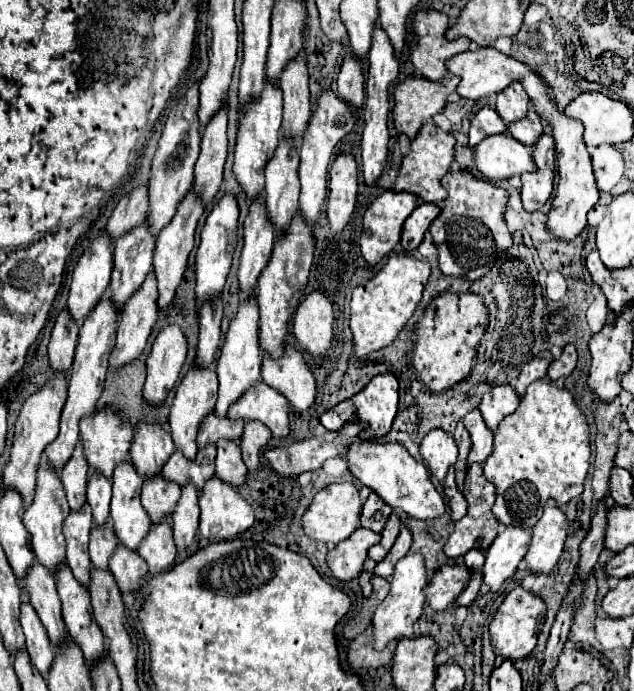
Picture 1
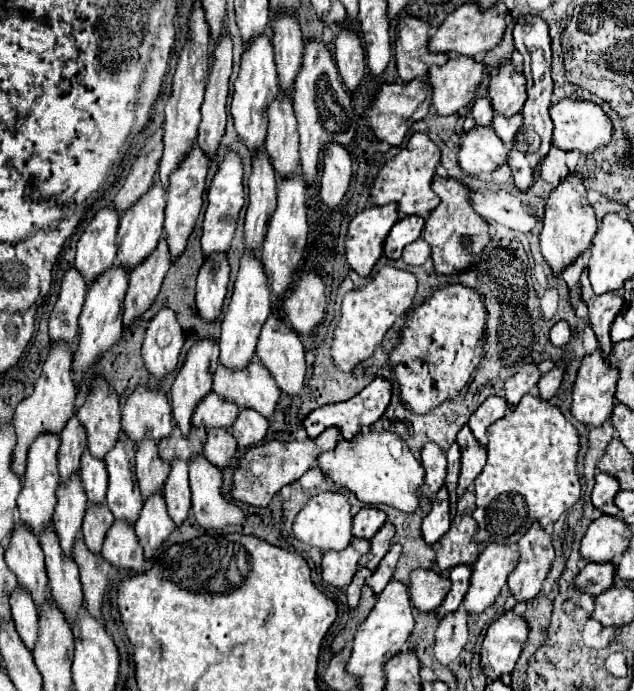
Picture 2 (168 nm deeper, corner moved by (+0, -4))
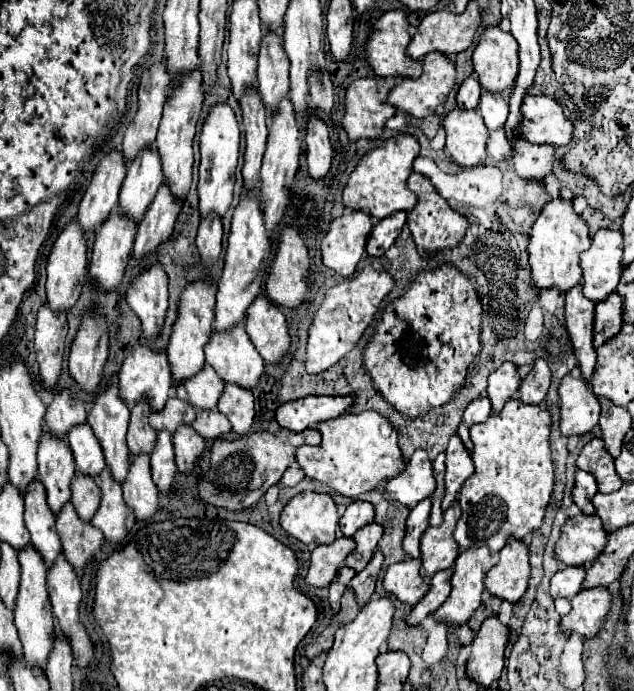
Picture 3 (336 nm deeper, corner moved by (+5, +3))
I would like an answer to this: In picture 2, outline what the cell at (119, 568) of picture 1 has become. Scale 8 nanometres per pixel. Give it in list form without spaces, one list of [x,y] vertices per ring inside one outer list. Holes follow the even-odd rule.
[[[114,520],[102,544],[102,556],[122,570],[144,570],[144,556],[134,526]]]

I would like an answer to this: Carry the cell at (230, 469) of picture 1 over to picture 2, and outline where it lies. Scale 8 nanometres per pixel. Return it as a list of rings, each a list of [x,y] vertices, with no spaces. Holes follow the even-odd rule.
[[[210,428],[204,444],[204,456],[212,460],[212,464],[216,464],[218,468],[224,468],[236,456],[236,440],[230,430]]]

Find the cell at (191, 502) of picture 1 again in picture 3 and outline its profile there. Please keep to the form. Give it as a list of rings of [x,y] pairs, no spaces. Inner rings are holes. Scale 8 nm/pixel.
[[[159,431],[157,445],[151,453],[151,473],[153,481],[163,495],[171,493],[171,485],[175,481],[177,465],[175,465],[175,451],[171,445],[171,435],[167,431]]]

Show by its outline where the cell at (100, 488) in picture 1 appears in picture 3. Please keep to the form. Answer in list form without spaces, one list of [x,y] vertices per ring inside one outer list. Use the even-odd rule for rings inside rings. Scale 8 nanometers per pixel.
[[[87,423],[71,429],[67,435],[67,441],[69,441],[69,447],[73,451],[77,471],[81,475],[97,477],[105,469],[101,445],[99,445],[97,437],[93,435],[93,429]]]

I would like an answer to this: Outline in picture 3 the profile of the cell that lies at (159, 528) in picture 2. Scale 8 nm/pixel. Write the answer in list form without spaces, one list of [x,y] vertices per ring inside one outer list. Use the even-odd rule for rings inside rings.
[[[149,455],[131,457],[127,481],[123,483],[123,497],[127,507],[133,509],[137,521],[145,521],[159,509],[159,489],[151,479]]]

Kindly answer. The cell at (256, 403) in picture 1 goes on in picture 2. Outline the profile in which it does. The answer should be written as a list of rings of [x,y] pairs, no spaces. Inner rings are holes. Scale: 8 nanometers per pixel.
[[[254,358],[242,370],[228,370],[226,366],[220,364],[214,372],[214,392],[220,394],[224,400],[232,400],[234,404],[238,404],[238,408],[254,408],[256,412],[260,412],[266,418],[270,418],[274,414],[274,408],[276,408],[276,402],[280,396],[280,388],[276,386],[274,378],[270,376],[266,366],[262,366],[262,362],[258,358]]]

